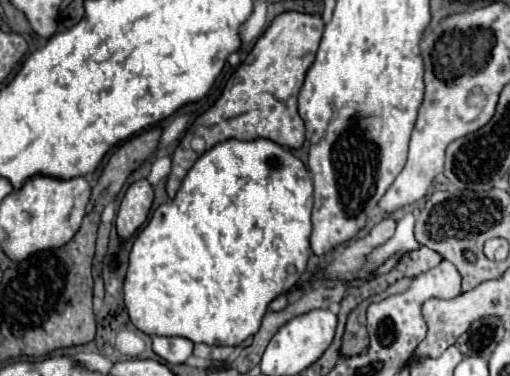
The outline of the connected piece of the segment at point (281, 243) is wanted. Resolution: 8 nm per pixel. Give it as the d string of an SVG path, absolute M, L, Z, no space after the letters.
M228 139L224 143L214 145L208 149L186 173L182 187L178 189L176 197L168 201L172 205L160 205L150 223L138 233L132 251L130 251L130 267L126 273L124 281L124 301L126 309L130 315L130 321L144 331L146 335L178 335L186 337L192 343L206 343L206 345L242 345L248 337L256 335L256 329L260 329L260 321L264 319L264 313L268 305L280 297L280 293L288 293L302 277L308 257L310 257L310 233L312 233L312 179L304 163L294 157L288 149L280 147L278 143L270 139L254 139L254 141L238 141L238 139Z

